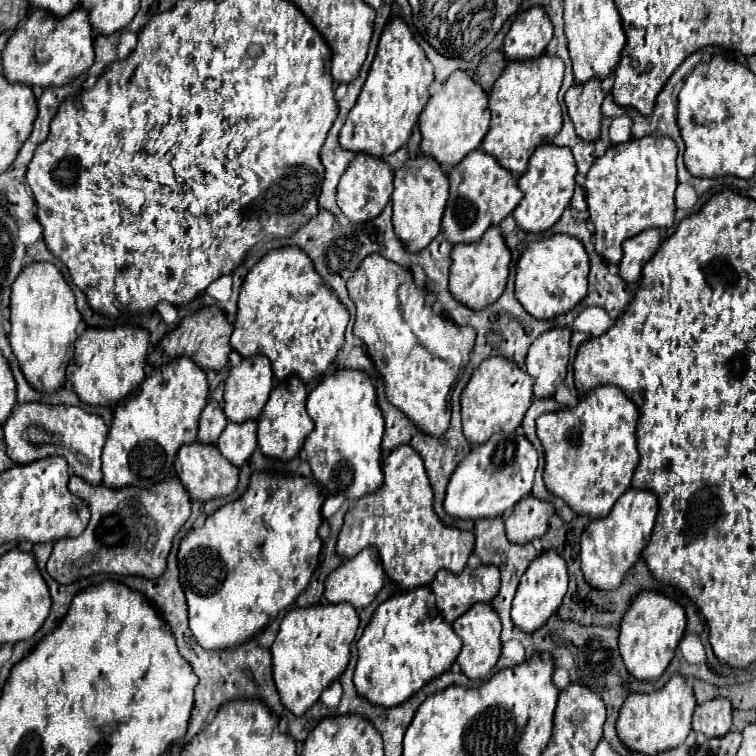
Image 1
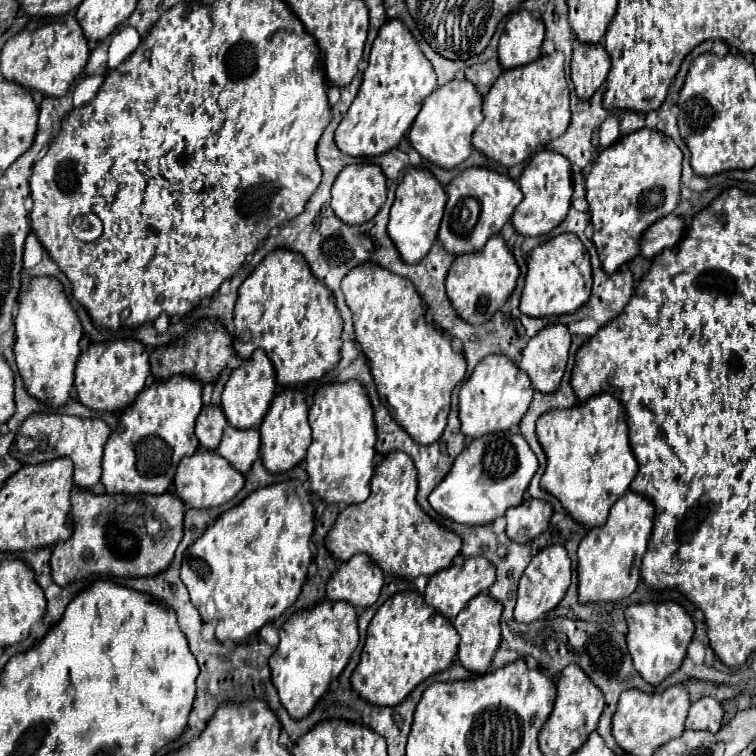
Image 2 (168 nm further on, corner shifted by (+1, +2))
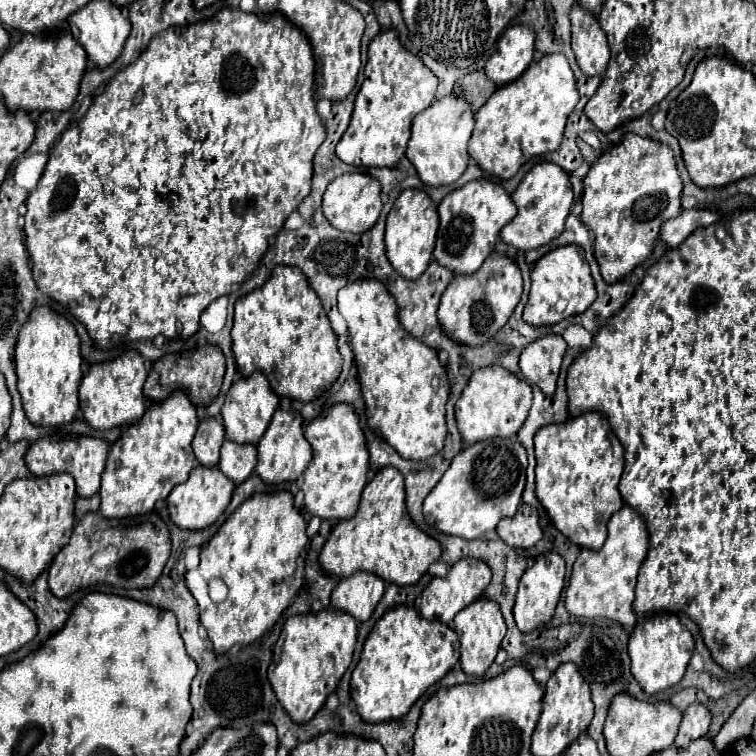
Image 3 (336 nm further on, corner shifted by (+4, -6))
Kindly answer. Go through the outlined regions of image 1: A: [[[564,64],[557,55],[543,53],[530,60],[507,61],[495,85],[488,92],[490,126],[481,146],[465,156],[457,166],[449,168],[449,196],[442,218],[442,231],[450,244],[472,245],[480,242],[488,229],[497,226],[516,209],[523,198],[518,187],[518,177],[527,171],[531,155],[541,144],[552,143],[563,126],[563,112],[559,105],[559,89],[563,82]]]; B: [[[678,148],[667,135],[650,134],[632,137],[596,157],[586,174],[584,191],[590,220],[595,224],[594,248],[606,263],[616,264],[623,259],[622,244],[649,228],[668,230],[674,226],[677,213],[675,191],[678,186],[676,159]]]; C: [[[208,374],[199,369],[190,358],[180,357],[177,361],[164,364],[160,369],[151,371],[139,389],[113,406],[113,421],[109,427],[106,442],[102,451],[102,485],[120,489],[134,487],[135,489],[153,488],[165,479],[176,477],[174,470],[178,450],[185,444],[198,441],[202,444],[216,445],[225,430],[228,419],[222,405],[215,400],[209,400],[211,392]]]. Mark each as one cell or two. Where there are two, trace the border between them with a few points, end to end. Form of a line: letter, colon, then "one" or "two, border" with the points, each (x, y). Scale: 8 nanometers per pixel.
A: two, border (480, 146), (485, 152), (494, 157), (500, 165), (517, 177)
B: one
C: two, border (209, 400), (199, 414), (196, 436), (198, 440)

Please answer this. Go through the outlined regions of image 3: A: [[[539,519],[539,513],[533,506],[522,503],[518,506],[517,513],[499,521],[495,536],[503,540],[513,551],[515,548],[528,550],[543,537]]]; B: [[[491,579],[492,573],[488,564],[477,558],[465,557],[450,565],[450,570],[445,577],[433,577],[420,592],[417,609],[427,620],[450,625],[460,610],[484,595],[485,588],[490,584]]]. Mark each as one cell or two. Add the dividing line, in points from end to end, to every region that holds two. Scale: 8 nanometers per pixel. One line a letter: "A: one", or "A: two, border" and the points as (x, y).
A: one
B: one

